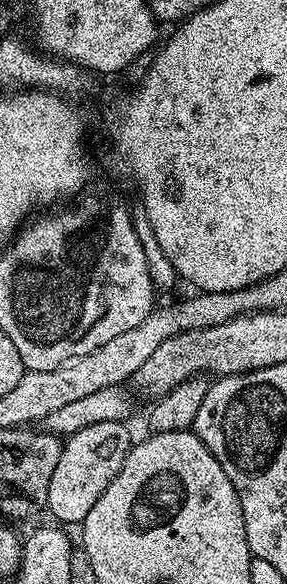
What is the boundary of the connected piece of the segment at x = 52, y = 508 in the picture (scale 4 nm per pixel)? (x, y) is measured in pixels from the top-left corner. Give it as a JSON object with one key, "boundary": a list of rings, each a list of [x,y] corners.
{"boundary":[[[101,421],[101,425],[89,425],[89,429],[81,429],[81,433],[66,436],[61,457],[57,457],[57,469],[53,469],[53,477],[49,481],[46,510],[56,524],[82,524],[83,518],[97,505],[97,497],[105,493],[109,481],[117,477],[127,452],[133,446],[133,438],[127,432],[128,424],[117,421]]]}

